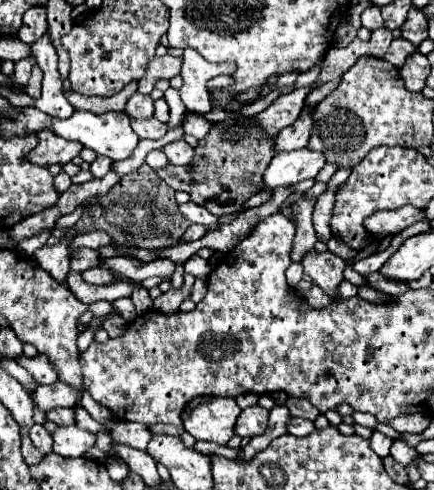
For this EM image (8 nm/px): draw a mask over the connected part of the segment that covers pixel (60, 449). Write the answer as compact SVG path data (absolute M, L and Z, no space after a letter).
M70 425L70 427L58 427L52 433L52 439L54 439L54 453L62 457L82 457L82 453L86 453L94 445L96 435L76 425Z

